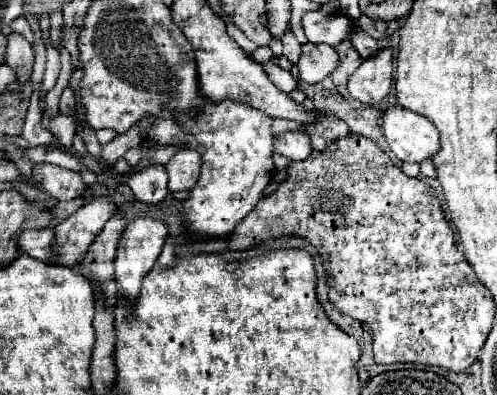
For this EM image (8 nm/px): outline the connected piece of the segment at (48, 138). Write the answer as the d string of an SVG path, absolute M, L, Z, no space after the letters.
M37 91L31 97L31 105L27 111L27 119L25 119L25 127L23 127L23 139L29 141L31 147L35 145L51 145L55 143L55 137L41 127L41 111L39 111L39 103L37 103Z

